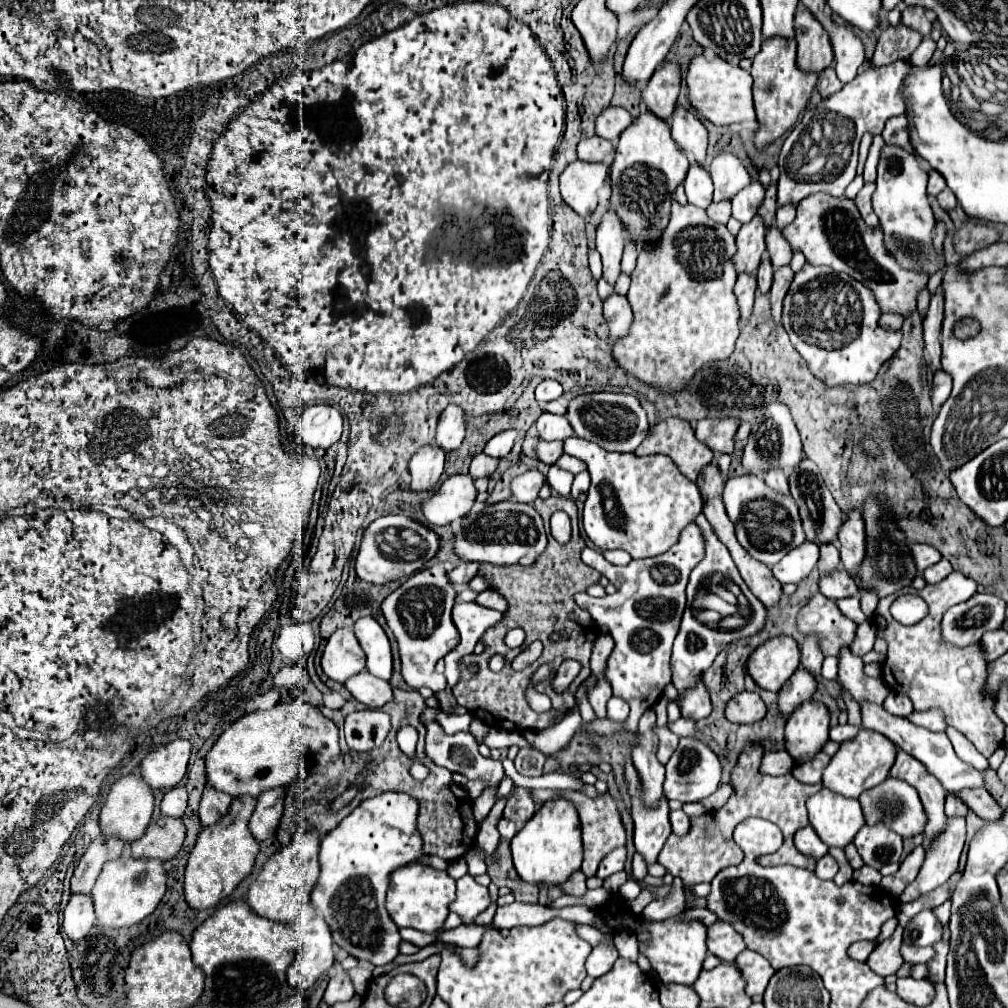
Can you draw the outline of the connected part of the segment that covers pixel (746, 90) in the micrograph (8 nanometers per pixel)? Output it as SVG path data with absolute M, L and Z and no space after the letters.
M697 56L689 64L689 72L687 72L689 102L699 114L703 114L715 126L757 122L755 110L753 110L753 98L751 98L751 84L753 84L753 78L747 70L739 66L731 66L721 58L707 60L705 56Z

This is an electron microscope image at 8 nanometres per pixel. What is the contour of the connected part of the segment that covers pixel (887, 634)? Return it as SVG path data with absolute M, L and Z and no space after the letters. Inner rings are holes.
M951 572L949 578L945 578L945 582L927 584L917 594L927 602L929 614L913 626L901 626L889 614L891 602L903 594L899 590L891 596L881 598L875 610L875 626L877 626L877 638L883 638L889 646L887 660L881 670L883 682L891 690L909 696L917 712L925 712L931 708L943 710L947 724L963 732L975 744L975 748L985 758L989 758L1003 744L1005 724L993 712L995 696L985 694L987 662L981 658L979 644L973 644L965 650L955 650L953 646L945 646L941 642L941 628L939 628L943 614L951 606L969 600L975 594L975 590L977 584L971 578L963 576L961 572Z

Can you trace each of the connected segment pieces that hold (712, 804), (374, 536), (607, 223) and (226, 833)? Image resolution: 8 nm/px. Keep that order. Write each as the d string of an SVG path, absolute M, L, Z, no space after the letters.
M723 783L713 794L701 800L700 803L707 809L707 811L713 811L723 807L728 799L729 784Z
M399 514L381 516L375 522L371 522L363 532L359 554L355 560L355 570L357 576L365 582L387 584L391 580L401 580L421 570L425 562L435 556L437 548L439 548L439 536L427 526Z
M609 208L597 226L597 250L603 258L603 276L607 282L615 284L621 272L621 254L627 238L627 228L613 208Z
M235 798L229 814L217 824L207 826L197 836L195 848L189 854L185 870L185 900L193 910L207 910L217 906L221 900L231 896L237 884L249 876L255 858L259 854L259 844L249 832L249 818L255 810L253 798Z

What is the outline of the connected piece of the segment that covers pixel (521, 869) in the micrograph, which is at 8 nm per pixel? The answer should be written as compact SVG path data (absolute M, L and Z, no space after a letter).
M561 798L541 806L537 814L513 836L511 852L515 870L521 876L521 880L537 886L559 886L567 882L569 876L581 868L583 862L581 828L575 808Z

